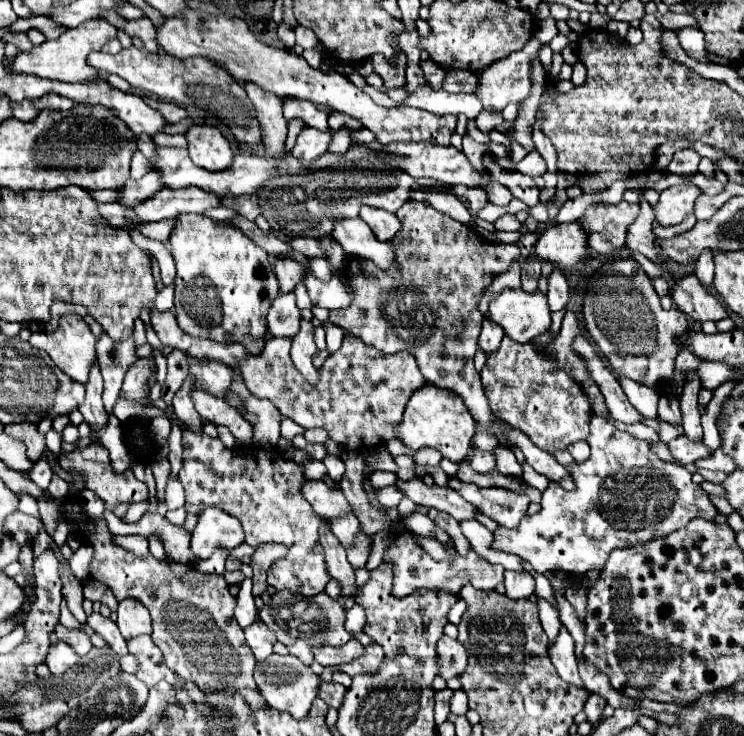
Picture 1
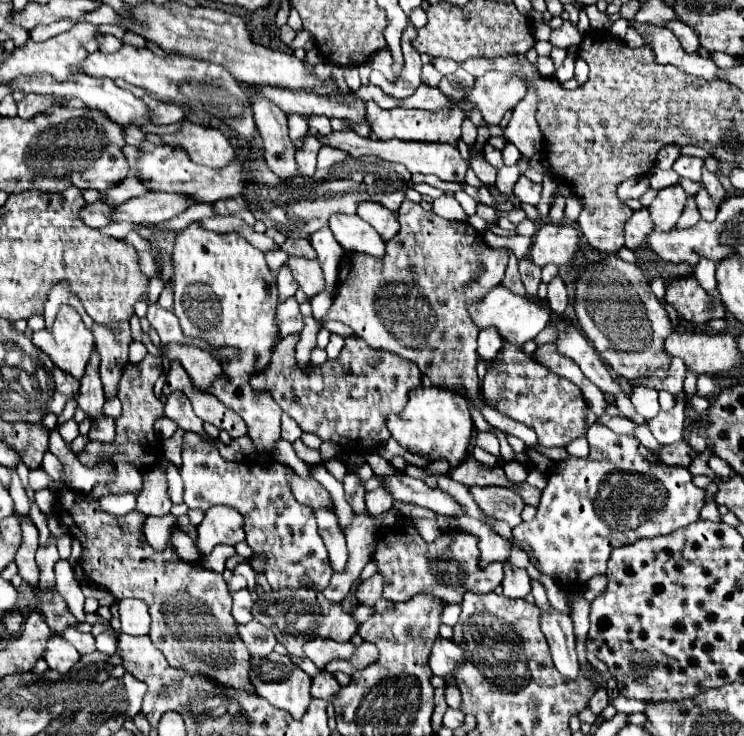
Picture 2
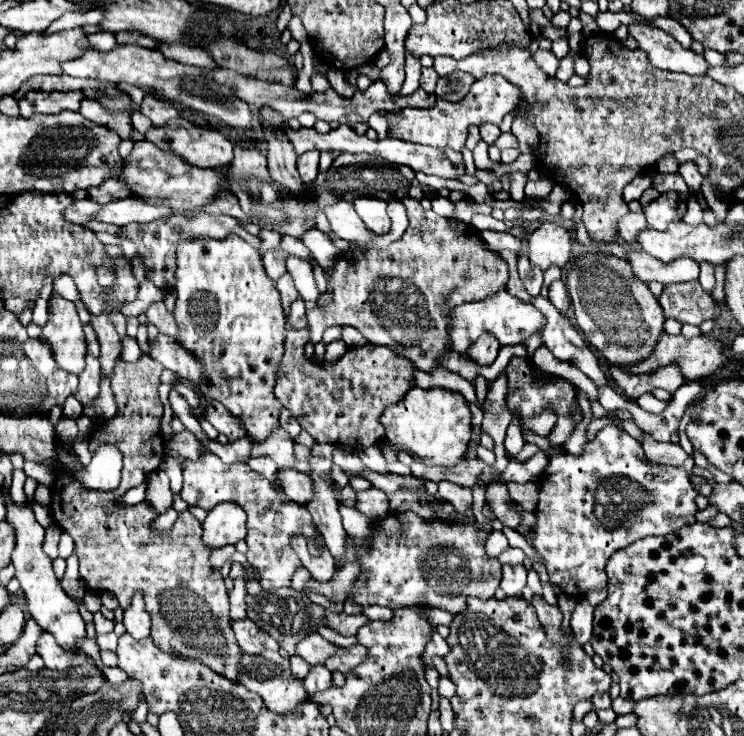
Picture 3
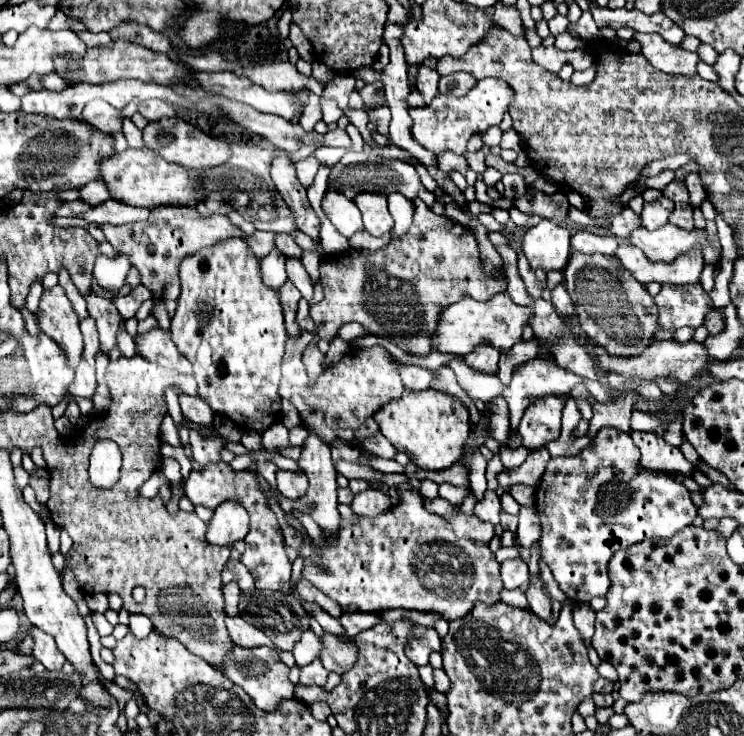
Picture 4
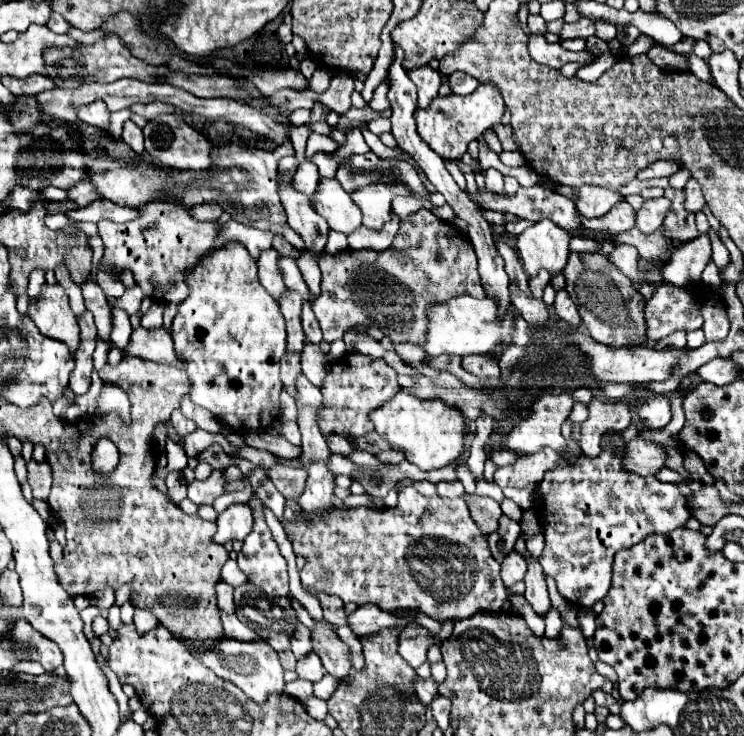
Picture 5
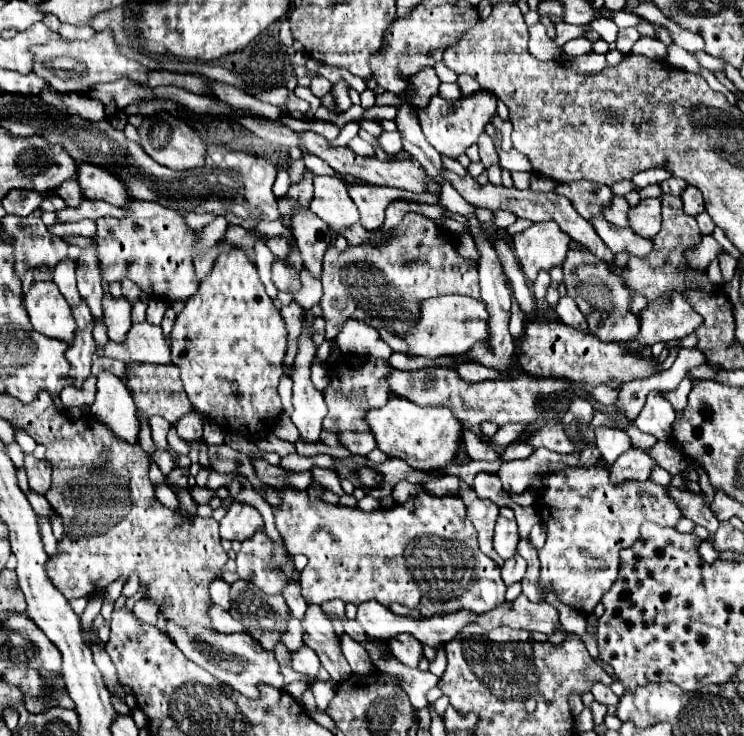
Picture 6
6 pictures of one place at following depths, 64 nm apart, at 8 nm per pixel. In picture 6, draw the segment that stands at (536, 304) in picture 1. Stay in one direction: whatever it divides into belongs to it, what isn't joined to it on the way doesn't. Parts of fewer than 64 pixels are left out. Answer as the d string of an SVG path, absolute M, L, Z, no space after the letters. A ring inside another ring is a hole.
M450 294L428 298L424 300L424 304L420 304L420 318L422 320L418 322L418 326L406 336L402 336L408 342L408 350L412 356L428 356L428 358L436 358L442 354L464 356L474 348L474 344L478 342L488 344L490 340L486 304L470 296Z

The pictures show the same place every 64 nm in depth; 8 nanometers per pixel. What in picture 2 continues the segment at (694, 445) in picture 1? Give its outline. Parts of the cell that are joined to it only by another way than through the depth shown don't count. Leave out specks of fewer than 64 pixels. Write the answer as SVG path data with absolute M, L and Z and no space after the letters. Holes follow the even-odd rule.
M674 442L662 448L658 460L662 460L664 464L676 464L676 466L688 466L692 462L692 458L696 458L698 452L688 444L688 442Z

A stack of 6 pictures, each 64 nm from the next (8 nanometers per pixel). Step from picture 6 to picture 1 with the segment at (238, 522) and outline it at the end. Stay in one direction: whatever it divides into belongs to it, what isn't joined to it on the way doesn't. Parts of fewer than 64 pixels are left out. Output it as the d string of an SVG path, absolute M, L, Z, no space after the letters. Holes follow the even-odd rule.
M206 508L200 518L198 524L192 532L192 542L190 542L190 550L194 552L196 558L210 558L218 548L226 548L232 550L238 544L244 542L244 532L240 528L240 522L234 516L228 516L226 512L222 512L220 508Z

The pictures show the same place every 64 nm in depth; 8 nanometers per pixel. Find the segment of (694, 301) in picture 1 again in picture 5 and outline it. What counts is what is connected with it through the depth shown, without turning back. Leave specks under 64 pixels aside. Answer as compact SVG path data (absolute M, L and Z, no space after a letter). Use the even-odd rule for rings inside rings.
M662 284L648 300L648 338L660 340L676 330L702 328L700 298L692 288Z

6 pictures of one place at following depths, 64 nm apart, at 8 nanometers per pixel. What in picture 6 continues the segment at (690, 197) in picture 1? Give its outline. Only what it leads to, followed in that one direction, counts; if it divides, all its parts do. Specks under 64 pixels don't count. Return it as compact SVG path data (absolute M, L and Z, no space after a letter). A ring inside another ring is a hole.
M646 198L628 214L630 228L640 236L656 236L662 224L662 200Z

